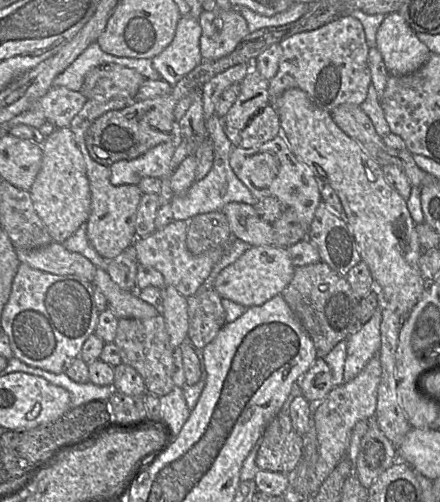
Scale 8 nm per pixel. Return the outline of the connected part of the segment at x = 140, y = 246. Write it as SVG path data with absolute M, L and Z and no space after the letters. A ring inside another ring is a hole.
M173 221L145 238L137 238L133 246L137 252L139 265L155 268L163 275L165 285L173 286L181 295L189 298L199 291L200 286L222 257L225 248L216 248L200 255L193 255L186 246L187 227L187 221Z

